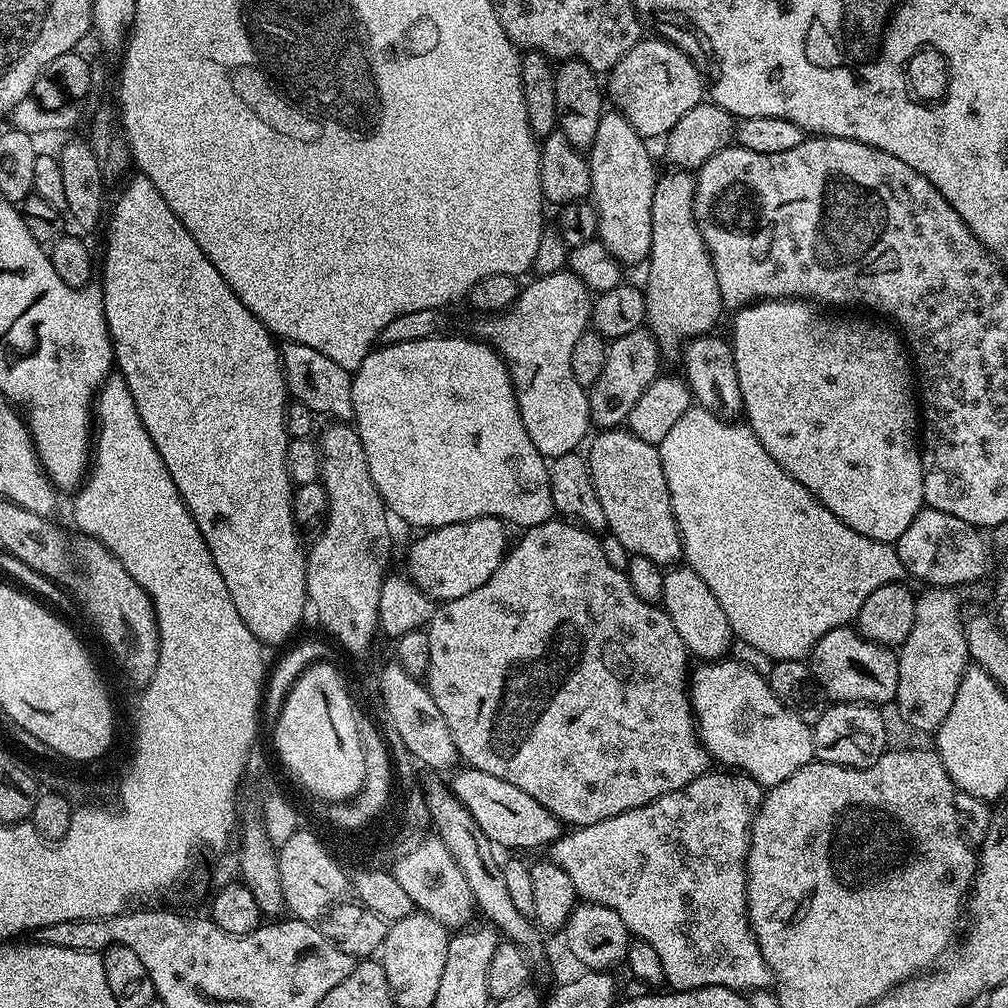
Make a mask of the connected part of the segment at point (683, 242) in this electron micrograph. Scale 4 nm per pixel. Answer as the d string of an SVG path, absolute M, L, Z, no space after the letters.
M672 168L656 177L654 202L650 206L650 250L648 268L647 327L665 353L681 347L694 336L711 333L720 320L720 287L712 256L696 225L692 203L696 178L691 171Z

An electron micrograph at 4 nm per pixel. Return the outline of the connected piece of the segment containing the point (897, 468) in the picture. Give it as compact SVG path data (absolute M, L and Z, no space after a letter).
M799 298L786 300L758 300L745 304L735 313L732 320L732 336L730 343L734 354L734 366L738 370L738 386L742 390L742 409L746 423L752 434L762 442L762 446L810 494L814 494L850 530L858 530L858 534L866 534L866 538L874 538L883 544L895 545L896 539L904 533L906 526L914 522L914 518L925 507L924 483L922 482L922 462L920 461L921 441L918 439L918 388L914 383L914 364L910 359L909 349L905 341L891 327L883 328L880 324L859 324L856 320L835 320L832 316L823 316L815 303Z

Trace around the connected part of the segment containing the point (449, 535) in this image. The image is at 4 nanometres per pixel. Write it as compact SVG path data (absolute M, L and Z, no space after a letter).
M487 516L486 518L474 518L470 522L458 522L450 526L433 528L425 531L412 544L412 549L408 552L408 569L406 575L409 580L415 582L418 587L426 593L428 597L437 602L462 598L470 594L470 590L478 590L494 570L503 562L506 549L509 547L510 539L504 533L506 529L505 521L498 516Z

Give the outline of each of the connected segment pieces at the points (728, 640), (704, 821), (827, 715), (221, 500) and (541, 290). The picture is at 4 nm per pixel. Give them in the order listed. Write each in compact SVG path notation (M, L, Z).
M676 566L665 571L662 607L668 613L670 622L674 622L678 638L682 638L689 653L697 661L719 660L729 655L734 639L730 622L726 622L726 613L722 606L718 606L718 598L710 594L710 586L706 586L706 582L702 582L702 578L698 578L692 568Z
M709 770L684 788L674 790L670 794L662 794L657 800L641 808L626 810L614 818L594 822L585 828L573 827L551 844L546 856L558 866L562 866L562 870L566 870L566 875L570 877L570 882L574 882L574 890L581 901L601 904L614 910L614 914L618 914L618 918L626 922L629 933L635 939L645 940L650 942L650 946L654 946L658 958L662 958L662 970L669 989L685 992L706 986L722 986L732 988L735 992L751 994L757 990L767 989L773 983L770 966L766 958L762 958L762 950L758 946L756 936L752 933L752 927L748 921L748 843L752 837L752 823L764 800L765 789L756 780L735 770L716 771L720 772Z
M829 703L822 718L818 718L818 722L811 725L815 759L847 768L871 768L889 747L888 732L884 729L884 716L880 712L883 711L874 704Z
M139 174L132 175L129 175L127 179L123 181L123 184L125 183L124 189L117 194L116 201L114 201L113 204L111 201L110 211L106 216L106 224L108 220L108 241L104 244L104 284L102 283L102 291L104 293L106 326L108 327L110 338L112 339L114 364L118 369L119 375L123 376L126 386L130 386L132 397L134 398L134 406L138 406L138 414L142 418L142 426L146 426L146 434L150 434L150 442L154 442L154 446L158 450L158 454L162 458L166 470L170 470L170 478L174 478L174 486L178 486L180 499L183 500L184 505L188 507L188 513L194 518L194 522L198 526L198 530L202 534L202 538L206 542L210 554L214 558L214 566L218 566L218 574L222 574L222 582L226 582L226 590L230 590L230 598L234 598L234 610L238 610L242 622L246 622L250 634L254 634L257 640L260 641L261 645L269 646L268 644L280 644L283 640L288 640L295 634L296 627L299 626L300 619L304 616L304 604L306 608L309 599L308 587L306 586L306 566L308 565L308 557L306 555L306 548L303 548L303 546L300 545L299 534L301 535L301 533L298 531L298 525L294 518L294 510L292 509L294 485L290 478L290 474L288 473L288 442L290 439L288 435L288 409L290 407L290 397L288 395L288 387L284 381L284 364L280 360L278 340L277 337L273 336L272 333L268 331L267 326L265 326L265 324L263 324L263 322L240 301L238 294L234 294L234 290L226 282L226 278L222 278L222 274L218 274L218 270L214 270L210 258L206 258L206 254L200 249L198 242L194 242L194 238L186 230L186 226L182 226L182 222L178 222L174 210L170 210L170 206L166 206L166 198L162 198L162 194L158 194L158 186L154 186L154 182L150 182L150 178L146 178Z
M563 271L558 274L546 274L532 278L529 284L521 287L518 298L509 308L499 314L487 317L484 324L483 339L491 344L500 357L508 363L508 373L516 388L518 410L522 414L522 426L526 426L526 434L530 434L530 442L538 446L538 450L546 458L555 458L562 454L577 451L589 439L592 415L588 409L588 389L574 378L574 370L570 366L570 354L574 354L574 342L589 331L592 318L593 293L574 272Z

